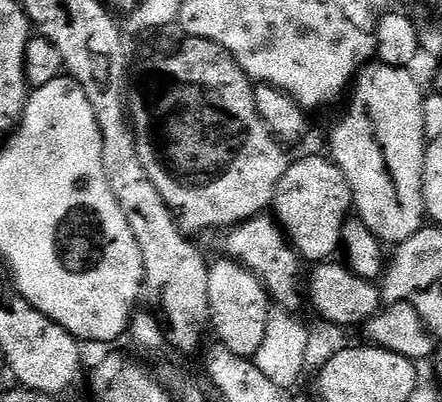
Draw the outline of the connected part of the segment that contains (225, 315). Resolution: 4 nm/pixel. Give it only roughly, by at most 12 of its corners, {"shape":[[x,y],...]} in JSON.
{"shape":[[239,261],[208,271],[212,333],[254,358],[272,312],[262,280]]}

